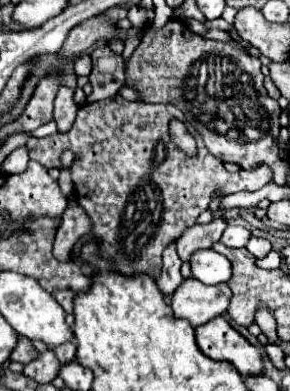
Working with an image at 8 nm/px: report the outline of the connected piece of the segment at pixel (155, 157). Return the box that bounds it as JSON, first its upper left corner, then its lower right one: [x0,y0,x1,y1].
[27,94,271,280]

